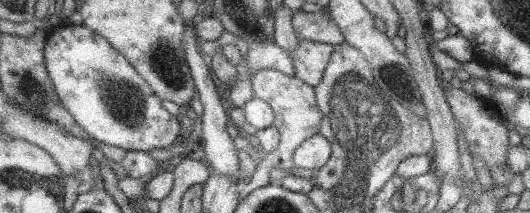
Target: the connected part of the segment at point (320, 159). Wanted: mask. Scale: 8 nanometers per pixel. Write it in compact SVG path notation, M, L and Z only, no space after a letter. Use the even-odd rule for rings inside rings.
M314 134L300 143L292 153L292 165L316 171L331 153L330 142L320 134Z

